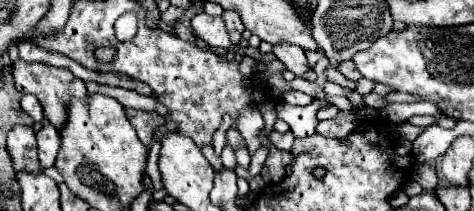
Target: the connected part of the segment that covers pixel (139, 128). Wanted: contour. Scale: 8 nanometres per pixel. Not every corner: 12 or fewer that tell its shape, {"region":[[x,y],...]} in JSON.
{"region":[[126,110],[138,138],[150,146],[152,128],[168,122],[158,114]]}

